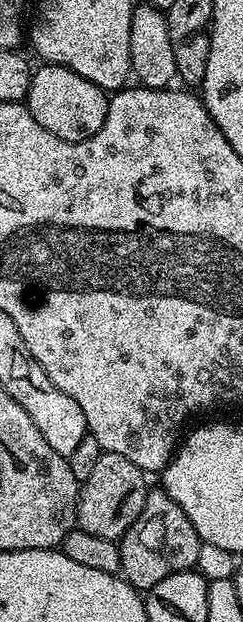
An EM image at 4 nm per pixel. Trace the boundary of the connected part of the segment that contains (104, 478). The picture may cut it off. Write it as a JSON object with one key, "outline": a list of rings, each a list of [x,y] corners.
{"outline":[[[102,453],[96,460],[96,469],[92,471],[92,476],[88,476],[88,480],[80,484],[77,529],[92,532],[92,536],[121,540],[144,508],[148,493],[146,478],[147,475],[140,468],[136,468],[132,460]]]}

